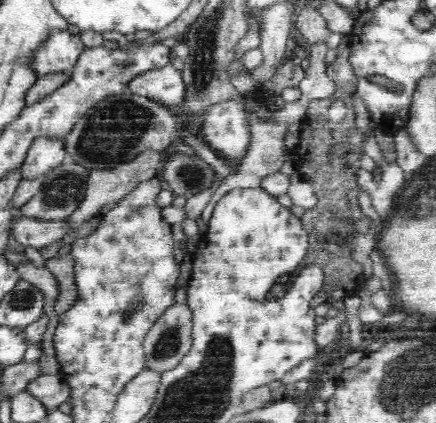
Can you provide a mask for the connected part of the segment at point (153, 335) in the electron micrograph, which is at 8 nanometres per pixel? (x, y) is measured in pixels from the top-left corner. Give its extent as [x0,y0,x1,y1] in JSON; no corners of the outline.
[143,304,192,372]

